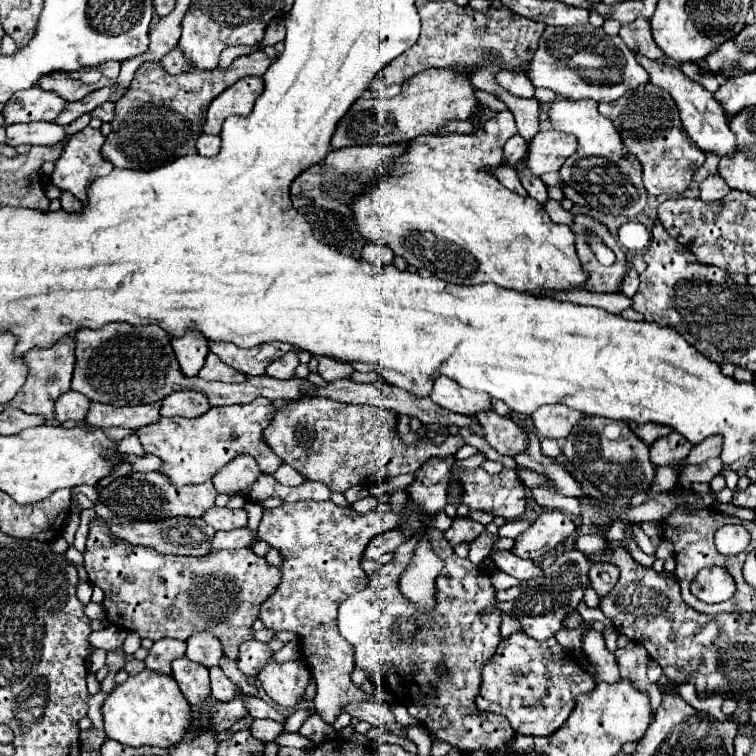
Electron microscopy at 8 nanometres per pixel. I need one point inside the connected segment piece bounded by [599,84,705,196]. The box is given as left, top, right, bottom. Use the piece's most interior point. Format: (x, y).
(647, 119)

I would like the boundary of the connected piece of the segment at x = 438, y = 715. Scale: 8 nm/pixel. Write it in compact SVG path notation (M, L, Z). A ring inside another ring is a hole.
M429 528L427 532L433 550L437 550L435 554L443 558L445 568L437 578L437 604L433 614L427 614L427 626L423 630L419 628L413 642L407 642L393 632L393 620L397 614L419 612L401 598L403 594L399 592L399 576L413 556L417 538L403 542L397 548L393 562L385 564L377 576L371 576L363 590L339 604L339 632L353 644L357 668L365 670L377 688L409 696L409 714L429 728L437 740L447 742L461 752L481 748L497 754L503 744L513 738L513 728L507 718L479 712L475 706L483 664L493 656L493 650L497 650L501 640L501 610L495 608L495 590L489 576L481 572L479 566L453 552L453 546L445 542L443 532L435 528ZM439 662L449 670L447 680L439 680L435 674Z

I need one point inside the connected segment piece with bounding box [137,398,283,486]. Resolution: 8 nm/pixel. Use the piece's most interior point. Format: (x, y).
(192, 451)

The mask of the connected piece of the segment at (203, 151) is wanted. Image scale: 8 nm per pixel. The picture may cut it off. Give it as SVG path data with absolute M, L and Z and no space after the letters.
M201 134L197 140L197 150L201 156L215 156L221 150L221 138L211 134Z

